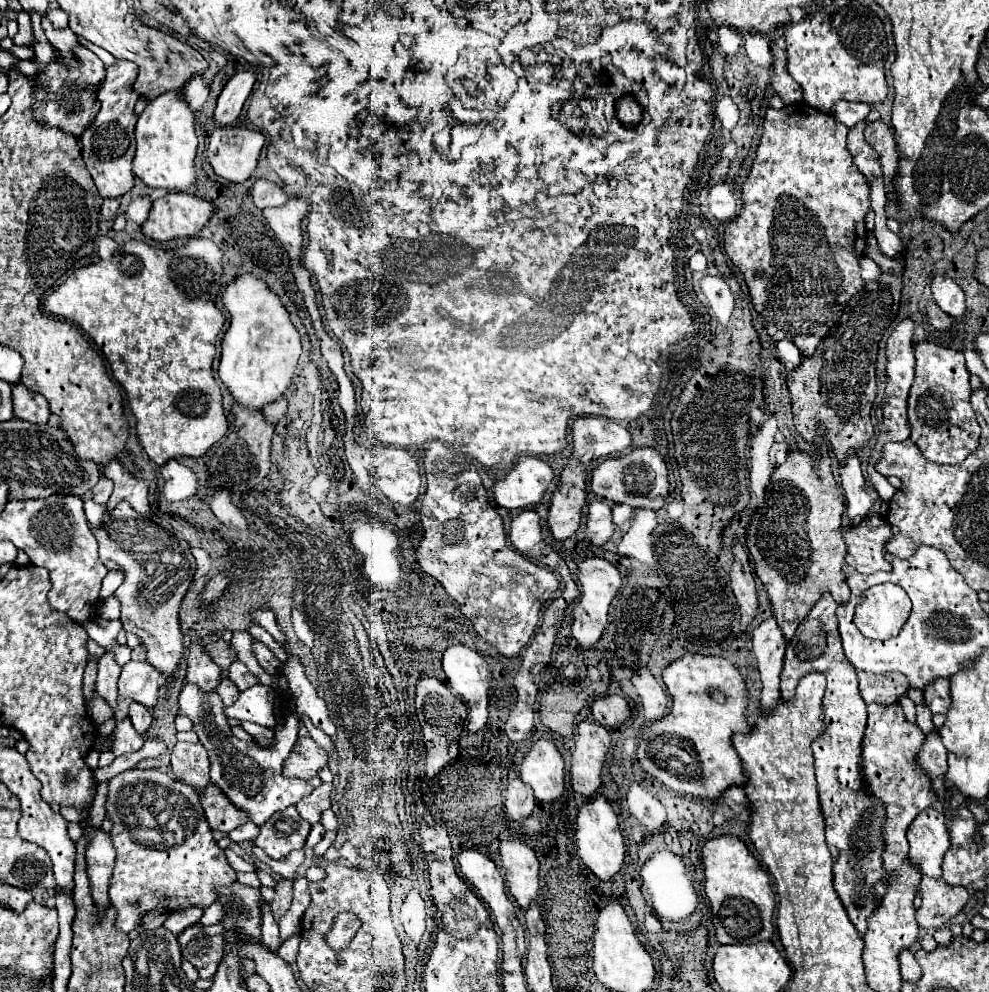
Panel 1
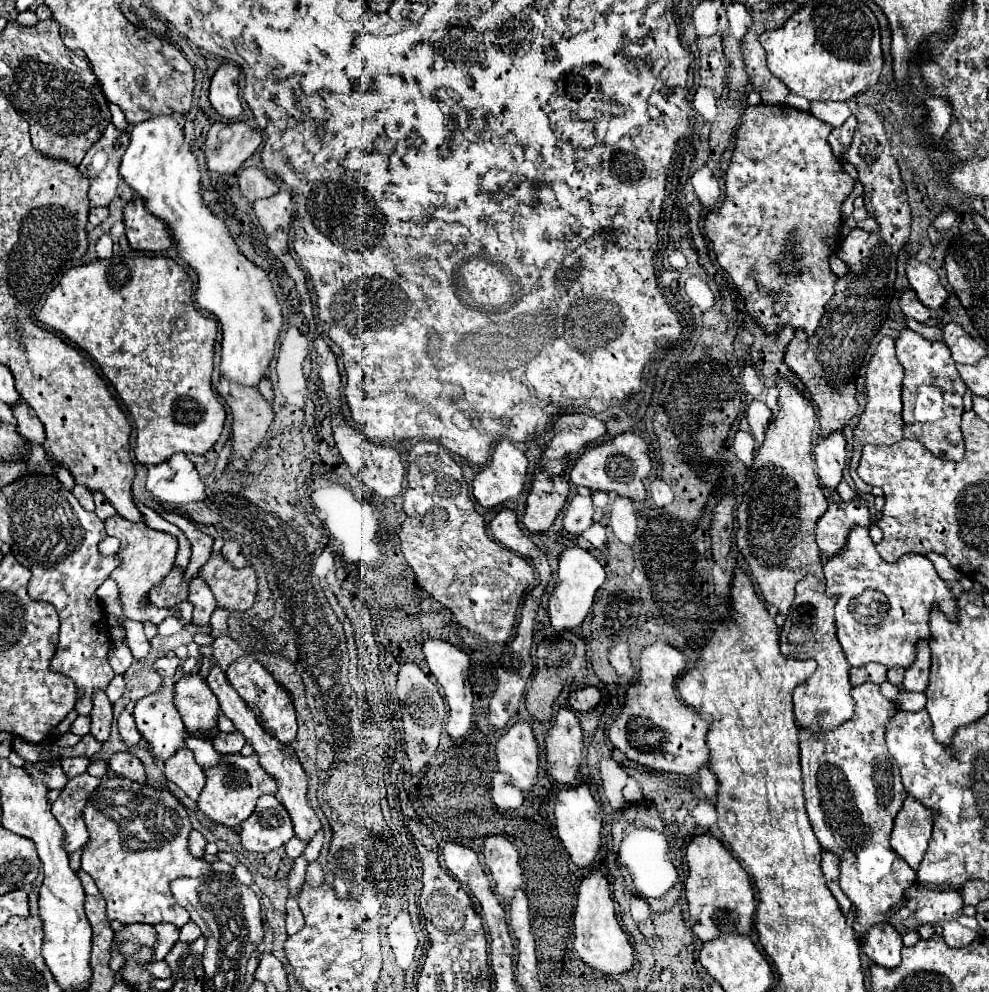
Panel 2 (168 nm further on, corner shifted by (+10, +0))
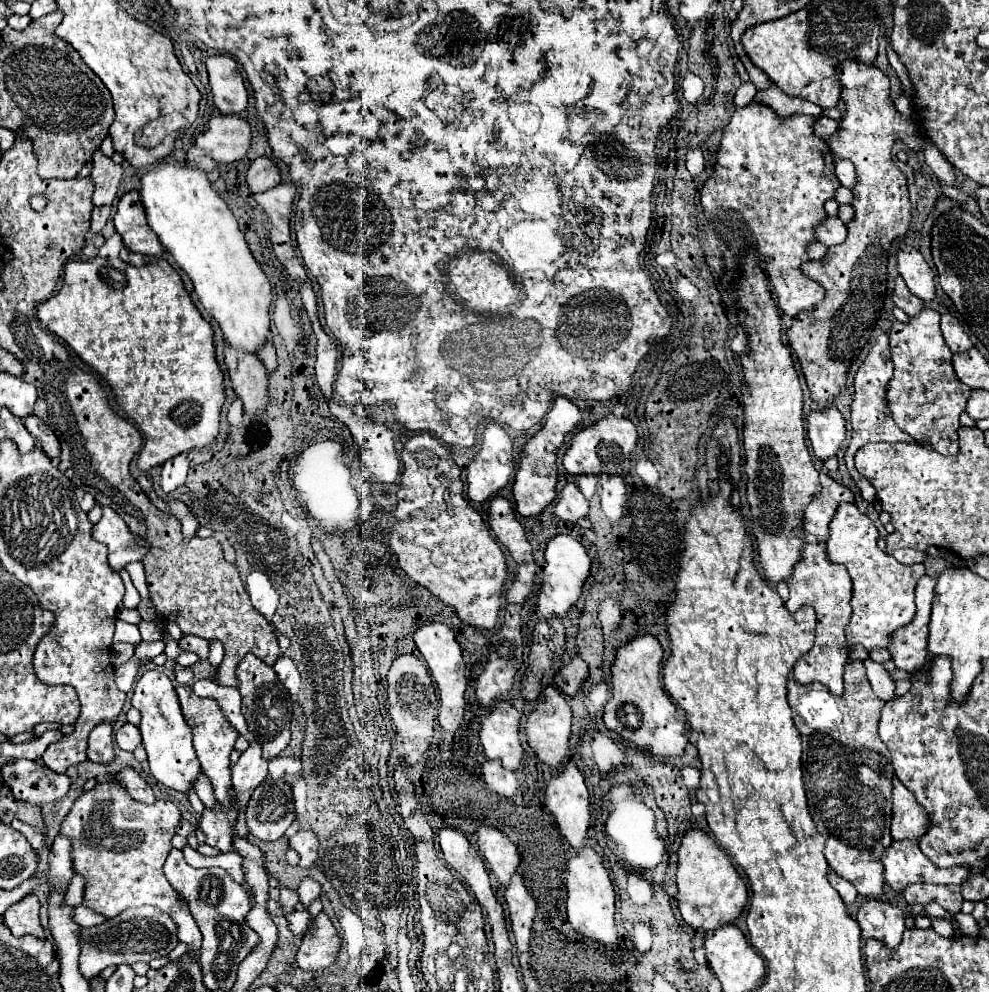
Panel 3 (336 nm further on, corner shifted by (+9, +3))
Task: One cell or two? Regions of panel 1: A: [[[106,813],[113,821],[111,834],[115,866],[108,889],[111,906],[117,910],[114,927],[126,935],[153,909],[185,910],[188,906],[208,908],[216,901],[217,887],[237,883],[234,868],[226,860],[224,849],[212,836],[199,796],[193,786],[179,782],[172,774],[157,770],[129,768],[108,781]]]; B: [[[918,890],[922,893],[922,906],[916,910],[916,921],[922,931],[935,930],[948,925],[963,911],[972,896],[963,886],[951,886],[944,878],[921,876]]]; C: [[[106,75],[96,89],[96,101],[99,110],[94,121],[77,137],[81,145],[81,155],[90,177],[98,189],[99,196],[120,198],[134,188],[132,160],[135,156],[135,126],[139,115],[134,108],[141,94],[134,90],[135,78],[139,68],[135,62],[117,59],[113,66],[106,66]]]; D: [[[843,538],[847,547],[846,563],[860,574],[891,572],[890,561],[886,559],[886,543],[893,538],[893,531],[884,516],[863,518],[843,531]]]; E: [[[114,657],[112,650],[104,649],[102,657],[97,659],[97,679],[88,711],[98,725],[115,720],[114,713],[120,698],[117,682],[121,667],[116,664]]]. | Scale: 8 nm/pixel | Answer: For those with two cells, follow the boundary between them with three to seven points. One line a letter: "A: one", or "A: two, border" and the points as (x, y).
A: one
B: one
C: one
D: one
E: two, border (95, 689), (104, 700), (114, 710)

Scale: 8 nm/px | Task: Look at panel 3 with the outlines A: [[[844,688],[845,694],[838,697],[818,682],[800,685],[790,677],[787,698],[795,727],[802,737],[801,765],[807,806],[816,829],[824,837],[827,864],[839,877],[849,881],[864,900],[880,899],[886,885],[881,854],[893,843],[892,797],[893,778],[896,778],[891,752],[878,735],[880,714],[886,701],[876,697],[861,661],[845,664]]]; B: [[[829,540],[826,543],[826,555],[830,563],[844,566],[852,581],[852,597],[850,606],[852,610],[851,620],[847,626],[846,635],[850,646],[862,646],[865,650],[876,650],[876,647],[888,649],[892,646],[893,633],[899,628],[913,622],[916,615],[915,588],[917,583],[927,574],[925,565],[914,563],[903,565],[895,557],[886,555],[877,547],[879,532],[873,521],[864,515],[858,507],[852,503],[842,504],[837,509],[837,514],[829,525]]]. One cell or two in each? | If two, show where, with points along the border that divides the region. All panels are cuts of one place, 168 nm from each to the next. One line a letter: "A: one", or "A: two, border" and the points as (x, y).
A: one
B: one

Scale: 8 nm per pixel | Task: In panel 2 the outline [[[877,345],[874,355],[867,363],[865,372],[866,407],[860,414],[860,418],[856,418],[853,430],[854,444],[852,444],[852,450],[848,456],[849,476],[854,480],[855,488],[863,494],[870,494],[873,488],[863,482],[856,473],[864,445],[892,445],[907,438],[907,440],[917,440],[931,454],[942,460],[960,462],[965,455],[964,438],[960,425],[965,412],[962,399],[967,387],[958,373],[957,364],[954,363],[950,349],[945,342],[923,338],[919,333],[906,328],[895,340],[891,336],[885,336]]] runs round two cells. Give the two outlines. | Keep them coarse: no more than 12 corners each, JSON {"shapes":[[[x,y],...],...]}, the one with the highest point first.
{"shapes":[[[906,328],[903,438],[937,458],[965,455],[967,387],[943,341]],[[883,337],[865,372],[866,407],[848,456],[855,488],[862,447],[903,440],[904,368],[895,340]]]}

